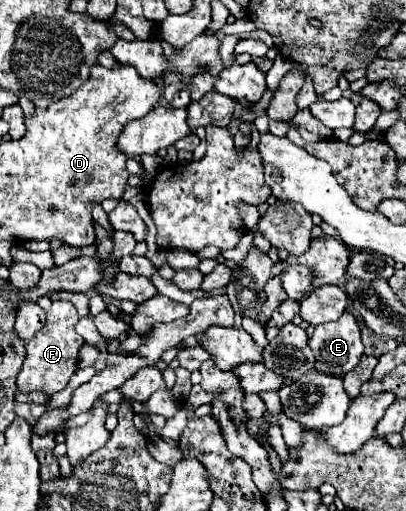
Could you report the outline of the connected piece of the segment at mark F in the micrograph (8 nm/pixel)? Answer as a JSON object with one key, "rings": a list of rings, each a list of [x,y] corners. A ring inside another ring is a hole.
{"rings":[[[66,300],[52,302],[50,312],[46,314],[44,328],[38,332],[38,336],[34,336],[34,340],[30,340],[26,344],[28,354],[26,354],[26,360],[24,360],[22,370],[18,374],[18,380],[16,380],[16,384],[22,392],[42,390],[46,394],[54,394],[68,384],[70,376],[76,372],[78,350],[84,344],[82,336],[78,336],[74,330],[78,320],[80,320],[80,316],[78,316],[72,302],[66,302]]]}

